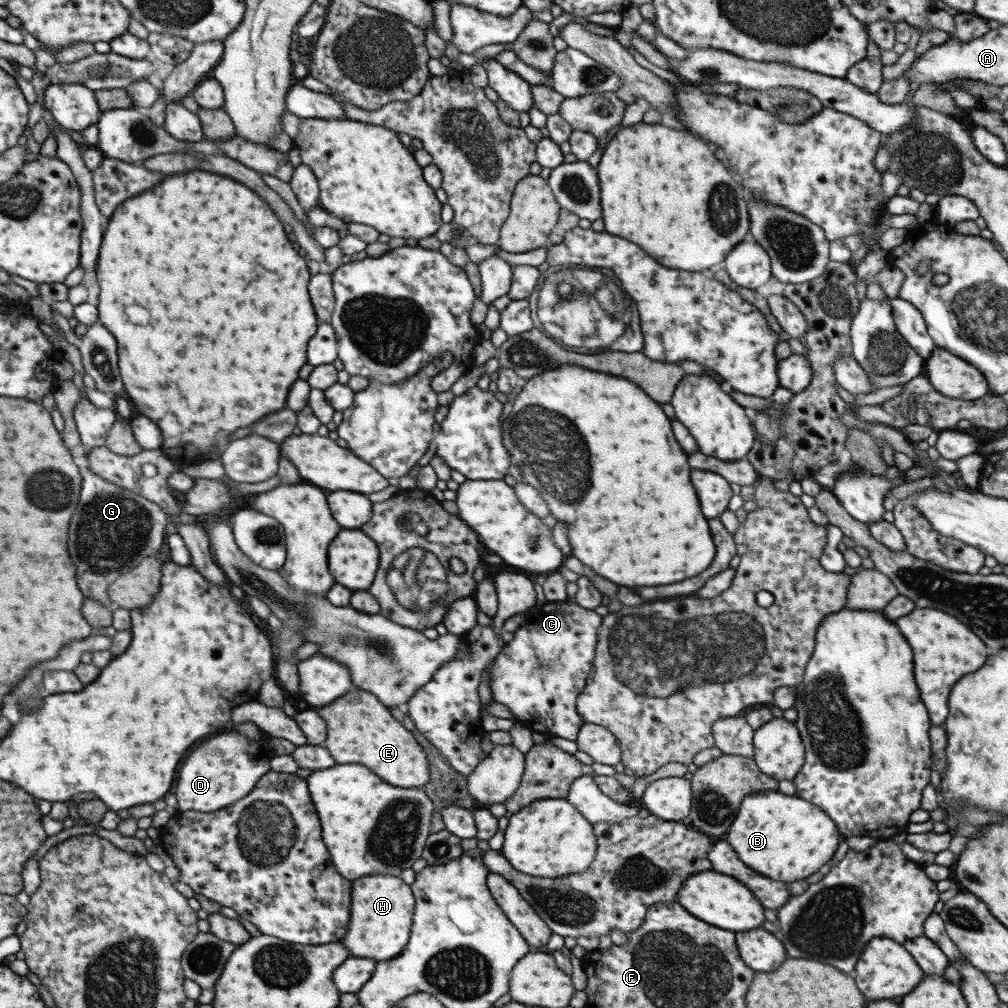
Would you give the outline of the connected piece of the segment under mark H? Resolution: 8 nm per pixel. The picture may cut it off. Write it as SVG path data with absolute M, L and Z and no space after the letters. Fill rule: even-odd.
M363 876L352 881L351 898L350 926L341 939L351 956L374 959L376 962L398 956L409 941L413 923L415 896L411 885L400 876Z

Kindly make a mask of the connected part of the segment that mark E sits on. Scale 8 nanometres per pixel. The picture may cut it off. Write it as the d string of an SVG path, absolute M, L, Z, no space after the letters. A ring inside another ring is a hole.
M354 690L344 694L334 704L318 708L318 714L328 724L328 738L324 746L338 764L364 764L384 782L398 788L423 787L429 781L429 764L422 746L412 732L396 722L388 708L370 692Z

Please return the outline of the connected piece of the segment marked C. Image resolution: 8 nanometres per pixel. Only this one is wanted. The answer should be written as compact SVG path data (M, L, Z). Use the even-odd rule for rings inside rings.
M567 601L549 602L533 607L528 613L526 624L514 632L514 638L493 658L488 681L493 700L508 708L510 714L532 732L576 740L584 723L578 715L576 701L586 686L588 675L591 674L602 621L603 617L595 610L587 610Z

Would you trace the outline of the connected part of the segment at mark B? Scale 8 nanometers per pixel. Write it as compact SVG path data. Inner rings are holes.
M782 792L751 794L742 800L740 814L726 834L726 842L730 842L744 864L772 880L794 882L808 878L832 860L840 834L828 814L802 798L784 796Z

